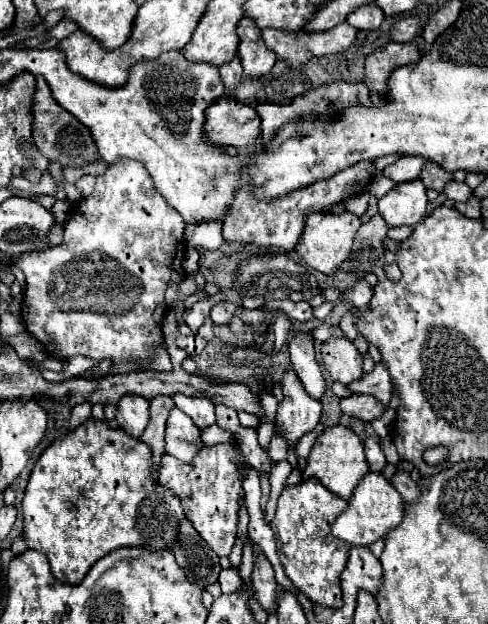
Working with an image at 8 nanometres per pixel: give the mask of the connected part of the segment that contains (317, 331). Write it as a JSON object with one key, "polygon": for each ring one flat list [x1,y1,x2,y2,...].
{"polygon":[[320,325,315,328,312,332,314,340,324,342,327,338,331,336,344,336,343,331,339,328,339,326,327,326]]}

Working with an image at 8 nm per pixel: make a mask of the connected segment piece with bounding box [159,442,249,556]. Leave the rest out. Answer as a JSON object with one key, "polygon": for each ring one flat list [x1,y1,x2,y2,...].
{"polygon":[[237,442,205,446,199,450,193,462,179,462,169,454,161,458,159,482,163,482,167,490,181,498,185,518,189,518,193,528,201,534,201,538,213,548,217,556,229,556,237,538,237,522,241,510,239,502,245,496,241,488,243,468,249,468,249,464,245,462]]}

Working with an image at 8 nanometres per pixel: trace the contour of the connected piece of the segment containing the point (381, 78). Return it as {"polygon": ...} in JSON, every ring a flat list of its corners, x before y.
{"polygon":[[389,42,385,48,371,52,365,58,365,84,369,92,385,96,389,74,399,66,413,64,415,60,419,60,419,48,411,42]]}

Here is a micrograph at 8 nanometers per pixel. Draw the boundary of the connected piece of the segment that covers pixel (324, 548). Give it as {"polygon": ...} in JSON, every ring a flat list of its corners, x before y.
{"polygon":[[317,478,303,480,281,492,277,500,277,514,271,522,277,552,287,578,313,602,327,608,339,608,341,588,339,576,345,568,349,544,331,536,333,520,347,508,347,502,331,494]]}

